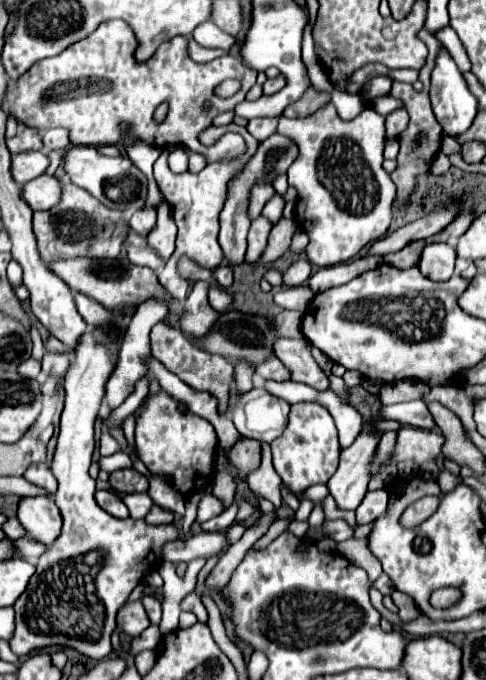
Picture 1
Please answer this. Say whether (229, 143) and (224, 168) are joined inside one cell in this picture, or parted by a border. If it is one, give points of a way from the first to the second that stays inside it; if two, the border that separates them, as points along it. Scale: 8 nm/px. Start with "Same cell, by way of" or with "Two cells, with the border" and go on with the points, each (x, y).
Two cells, with the border (207, 164), (224, 159), (234, 160), (245, 151), (244, 137), (234, 132), (223, 134), (219, 139), (214, 139), (214, 141), (210, 142)

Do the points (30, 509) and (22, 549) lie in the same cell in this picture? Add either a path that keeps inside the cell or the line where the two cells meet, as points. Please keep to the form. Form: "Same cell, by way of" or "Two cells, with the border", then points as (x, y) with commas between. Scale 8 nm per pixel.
Two cells, with the border (27, 536), (27, 538), (31, 538), (31, 540), (34, 540), (35, 542), (43, 543), (43, 546), (46, 546), (47, 548)

